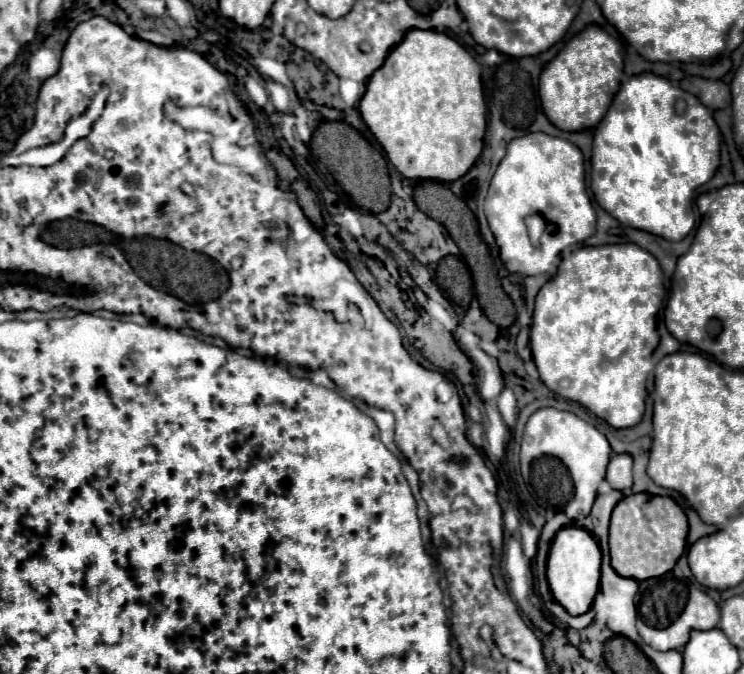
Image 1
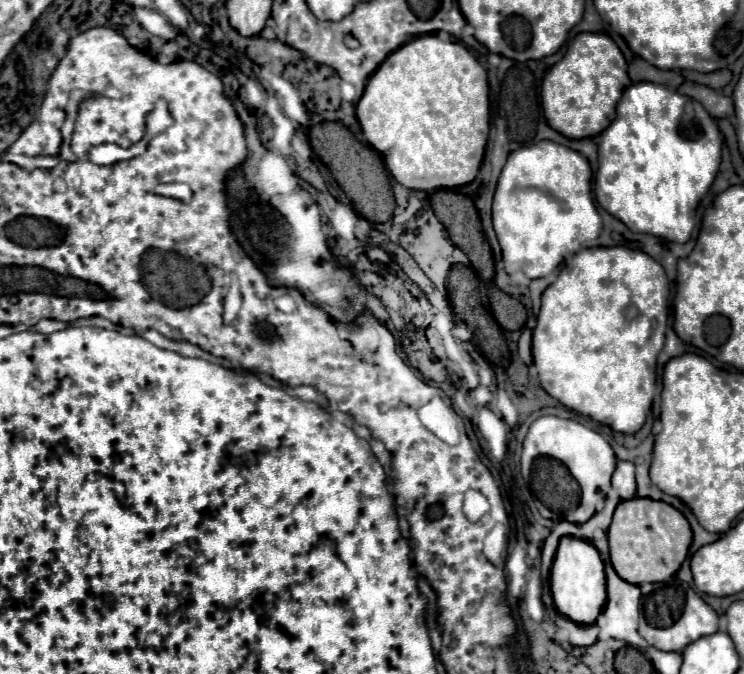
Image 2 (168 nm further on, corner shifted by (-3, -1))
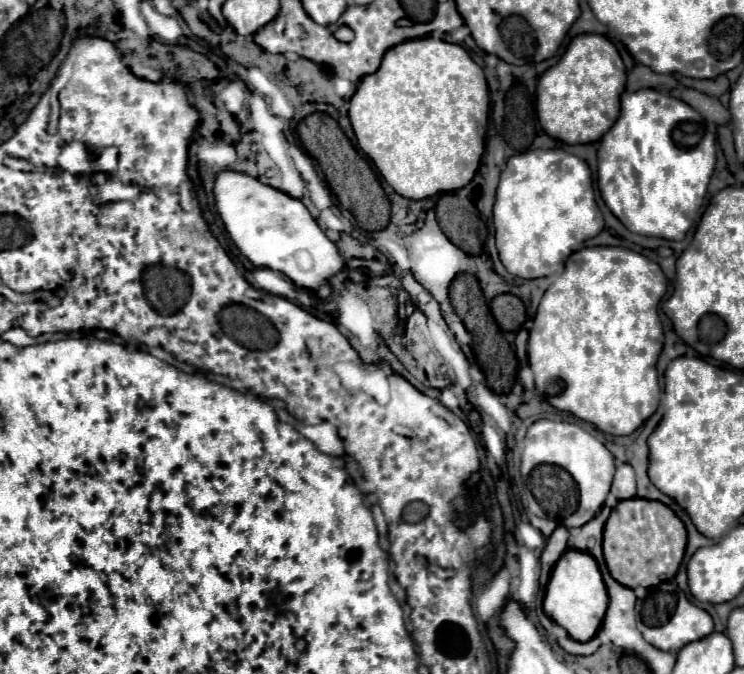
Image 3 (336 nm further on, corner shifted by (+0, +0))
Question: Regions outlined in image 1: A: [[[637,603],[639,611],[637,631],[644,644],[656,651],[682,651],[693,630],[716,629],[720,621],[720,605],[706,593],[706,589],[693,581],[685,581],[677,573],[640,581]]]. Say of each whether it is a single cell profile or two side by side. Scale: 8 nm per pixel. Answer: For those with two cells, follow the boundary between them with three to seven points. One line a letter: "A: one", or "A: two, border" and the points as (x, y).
A: one

